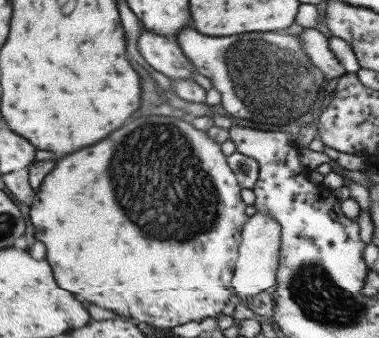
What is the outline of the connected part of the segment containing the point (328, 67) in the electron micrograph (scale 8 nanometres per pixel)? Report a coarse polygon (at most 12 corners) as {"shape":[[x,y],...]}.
{"shape":[[315,28],[298,37],[326,83],[346,73],[330,52],[328,38]]}

